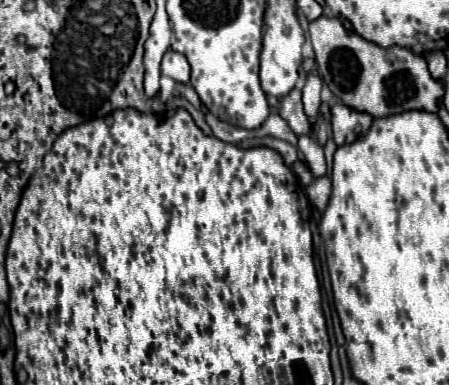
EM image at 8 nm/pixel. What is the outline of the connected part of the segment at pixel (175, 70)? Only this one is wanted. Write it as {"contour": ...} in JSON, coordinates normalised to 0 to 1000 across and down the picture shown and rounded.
{"contour":[[[374,130],[361,151],[361,192],[379,197],[383,208],[392,208],[401,218],[419,218],[423,213],[423,166],[401,135]]]}

